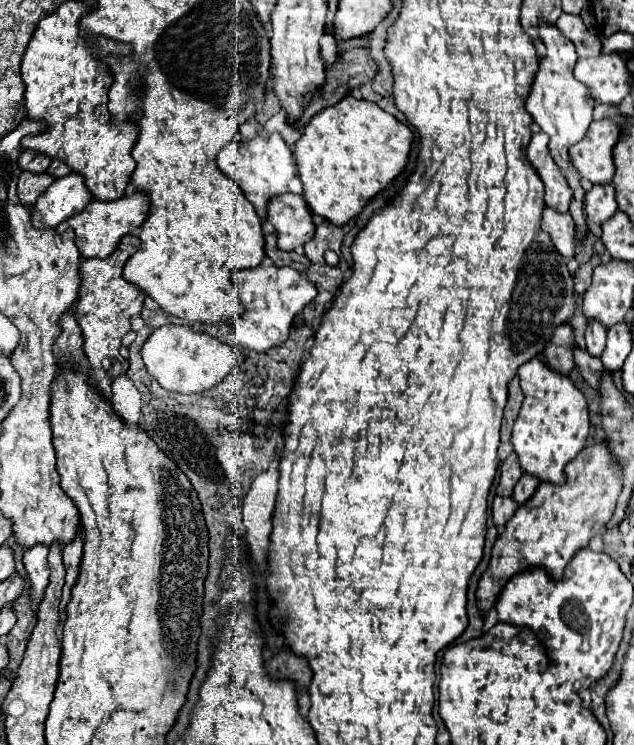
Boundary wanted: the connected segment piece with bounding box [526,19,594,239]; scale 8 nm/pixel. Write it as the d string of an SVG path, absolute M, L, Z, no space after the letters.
M540 19L540 37L546 45L546 57L540 59L540 67L534 75L532 89L526 99L526 111L532 115L532 119L538 123L538 127L550 137L550 145L548 145L550 153L556 159L556 163L560 165L562 173L566 175L566 179L574 191L574 201L570 203L570 215L574 217L574 223L576 223L576 231L578 231L576 239L580 239L586 233L586 217L582 213L584 191L580 187L578 173L572 171L572 165L568 161L568 149L586 135L588 125L592 123L594 101L588 97L588 87L584 83L580 83L572 73L574 63L578 59L574 43L568 37L564 37L556 25L552 25L544 19Z

